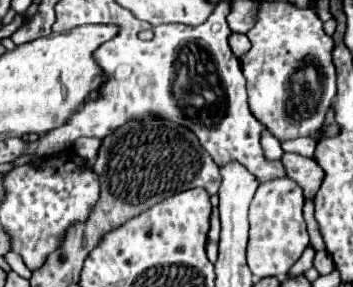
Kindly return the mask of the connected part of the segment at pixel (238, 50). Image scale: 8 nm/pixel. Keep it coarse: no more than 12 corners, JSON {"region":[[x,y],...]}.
{"region":[[244,34],[230,36],[230,48],[240,58],[250,50]]}

